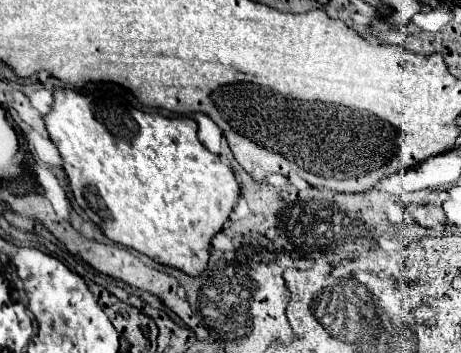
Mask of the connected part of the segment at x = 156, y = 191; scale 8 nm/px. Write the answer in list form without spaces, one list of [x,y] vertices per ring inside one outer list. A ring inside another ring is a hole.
[[[95,85],[93,89],[85,89],[85,91],[75,91],[75,89],[55,89],[53,91],[53,105],[51,105],[51,111],[43,117],[45,119],[45,125],[47,125],[47,131],[49,131],[49,137],[51,141],[57,145],[61,157],[63,157],[63,169],[69,177],[69,185],[71,185],[71,191],[75,195],[75,201],[79,203],[79,207],[89,215],[91,221],[95,221],[101,231],[115,243],[119,245],[125,245],[125,247],[131,247],[139,253],[145,253],[149,255],[151,259],[155,259],[157,263],[163,263],[163,265],[169,265],[169,267],[177,267],[181,269],[183,273],[187,275],[199,275],[205,267],[207,267],[207,259],[209,259],[209,243],[211,243],[211,237],[221,231],[223,223],[229,219],[231,211],[233,211],[233,205],[239,197],[239,183],[235,181],[235,175],[233,171],[221,163],[219,155],[211,155],[197,139],[197,123],[193,119],[187,119],[187,117],[175,117],[175,119],[169,119],[169,117],[163,117],[159,113],[145,113],[137,107],[133,107],[117,89],[113,87],[105,87],[105,85]]]

